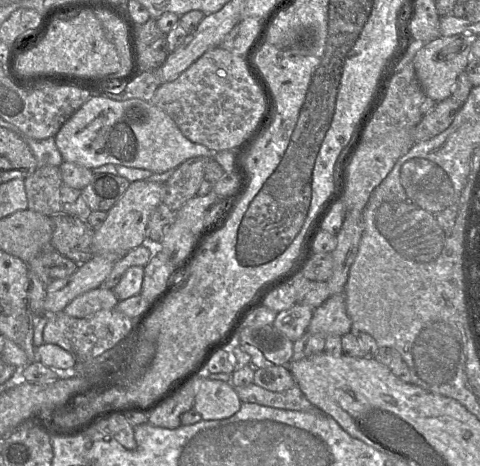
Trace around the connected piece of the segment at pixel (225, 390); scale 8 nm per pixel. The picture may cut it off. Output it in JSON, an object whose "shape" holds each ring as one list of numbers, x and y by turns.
{"shape":[[204,377,195,396,194,408,204,420,231,417,242,404,234,387,222,380]]}

